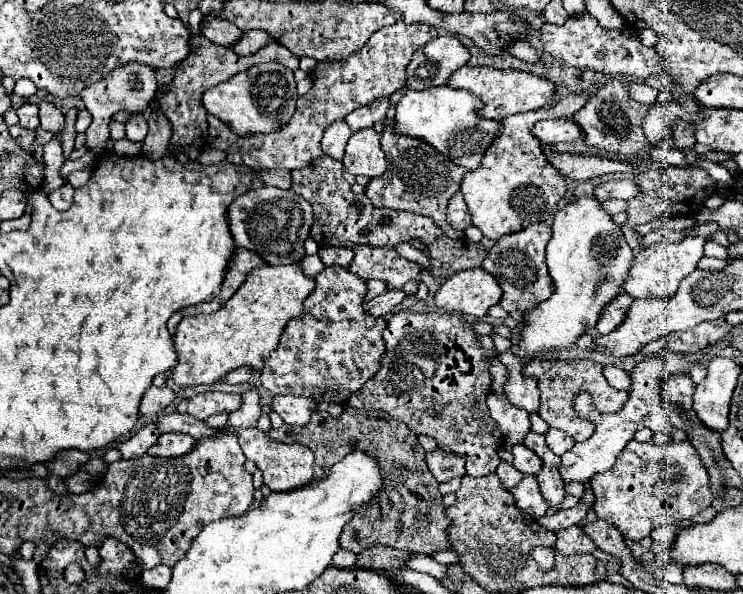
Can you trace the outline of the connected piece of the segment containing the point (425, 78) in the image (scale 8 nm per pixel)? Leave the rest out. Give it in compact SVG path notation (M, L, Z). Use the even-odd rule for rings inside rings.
M438 36L414 52L406 68L406 86L412 90L442 86L458 68L466 66L468 60L470 50L456 36Z

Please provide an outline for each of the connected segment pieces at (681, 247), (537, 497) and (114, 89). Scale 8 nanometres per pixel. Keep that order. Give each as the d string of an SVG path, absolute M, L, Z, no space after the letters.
M686 236L676 244L658 242L650 248L644 248L634 258L630 278L624 284L626 294L630 294L632 298L668 298L668 296L672 296L678 290L680 280L696 270L698 260L704 256L704 244L706 244L706 240L700 236Z
M524 476L514 488L512 488L512 494L516 498L516 504L522 512L534 516L534 518L542 518L548 510L550 504L546 504L544 496L540 494L540 488L538 488L538 482L536 482L536 476Z
M132 62L126 66L118 66L112 72L108 72L100 82L94 82L92 86L82 90L82 100L88 108L88 112L92 114L92 124L86 130L86 142L88 142L88 150L102 154L106 150L106 142L108 142L108 124L114 112L118 110L132 110L132 112L144 112L146 106L150 104L150 100L154 98L158 88L156 82L156 68L142 64L142 62Z

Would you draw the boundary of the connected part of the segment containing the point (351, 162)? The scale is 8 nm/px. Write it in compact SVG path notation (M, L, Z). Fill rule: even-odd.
M374 128L354 132L346 144L346 156L342 162L354 176L382 176L382 172L386 172L386 156L380 148L380 134Z

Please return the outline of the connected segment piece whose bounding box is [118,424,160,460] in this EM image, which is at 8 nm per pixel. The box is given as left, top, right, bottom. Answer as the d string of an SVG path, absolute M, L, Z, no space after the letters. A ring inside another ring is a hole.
M154 424L142 426L142 428L140 428L136 434L132 434L128 440L120 442L120 444L118 444L118 450L120 450L122 458L134 460L134 458L142 456L152 444L156 444L158 436L160 436L160 432L156 430Z

